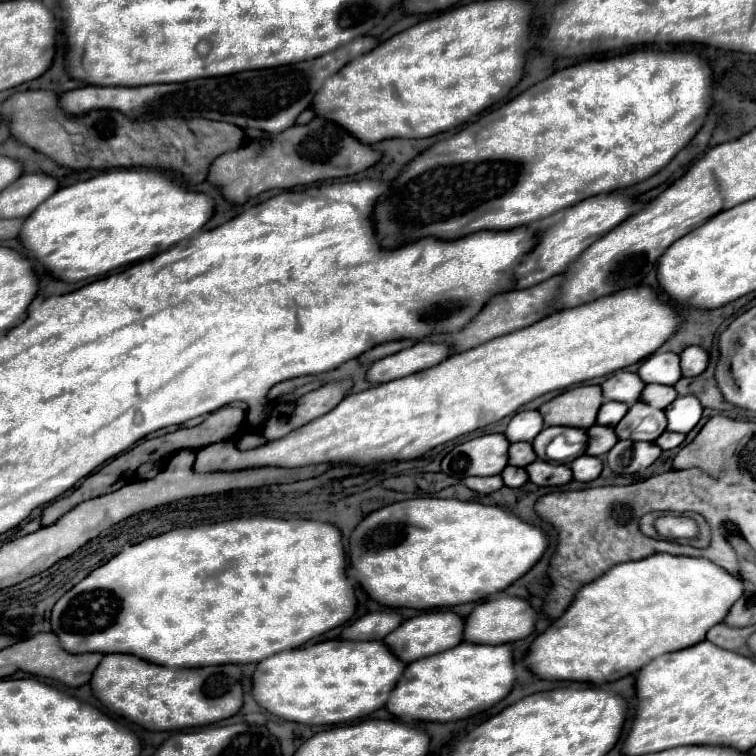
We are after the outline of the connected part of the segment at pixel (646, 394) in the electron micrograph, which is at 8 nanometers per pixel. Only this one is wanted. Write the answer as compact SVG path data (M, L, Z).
M646 385L640 393L640 401L648 403L656 409L666 409L676 397L678 397L678 393L670 385Z

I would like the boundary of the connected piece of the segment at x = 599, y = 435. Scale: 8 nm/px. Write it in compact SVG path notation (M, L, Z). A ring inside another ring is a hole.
M592 425L588 429L588 447L586 453L594 455L594 457L602 457L606 455L614 445L618 443L618 437L614 433L612 427L604 427L604 425Z

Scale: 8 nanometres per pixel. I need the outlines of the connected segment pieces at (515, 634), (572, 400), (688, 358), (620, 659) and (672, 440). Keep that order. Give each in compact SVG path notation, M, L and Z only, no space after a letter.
M496 597L490 601L484 601L474 607L474 619L472 613L466 617L464 625L464 641L476 643L476 645L502 645L502 643L514 643L518 639L524 639L534 629L534 611L530 605L522 599L514 597Z
M582 385L568 389L548 403L544 403L538 411L544 419L544 425L564 425L564 427L578 427L588 429L596 423L596 415L604 397L598 385Z
M686 347L680 353L680 367L682 377L698 377L708 365L708 351L702 347Z
M656 553L640 561L614 565L596 581L584 585L564 615L532 641L526 667L536 677L548 681L576 681L594 685L618 681L630 673L636 673L658 655L680 651L704 641L708 629L722 623L724 613L728 613L742 593L742 581L728 575L728 571L716 567L708 559Z
M664 431L658 439L656 439L656 445L660 447L660 449L674 449L674 447L678 447L682 441L686 439L686 435L680 435L680 433L672 433L672 431Z

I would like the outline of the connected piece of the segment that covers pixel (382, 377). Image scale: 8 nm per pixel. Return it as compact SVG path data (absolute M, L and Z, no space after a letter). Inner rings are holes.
M418 343L414 347L402 349L390 357L384 357L366 371L368 383L388 383L392 379L400 379L412 375L420 369L432 367L448 357L448 347L444 343Z

